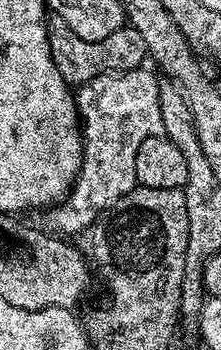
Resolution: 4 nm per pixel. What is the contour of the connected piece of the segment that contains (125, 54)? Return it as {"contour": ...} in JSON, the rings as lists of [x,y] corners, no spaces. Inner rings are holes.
{"contour":[[[52,16],[47,22],[47,34],[53,63],[57,63],[57,71],[61,71],[63,77],[70,78],[75,83],[92,81],[94,77],[102,73],[140,68],[149,57],[145,39],[141,39],[141,35],[137,35],[137,31],[130,27],[113,31],[113,35],[109,35],[109,39],[82,41],[69,31],[69,27],[64,21]]]}

